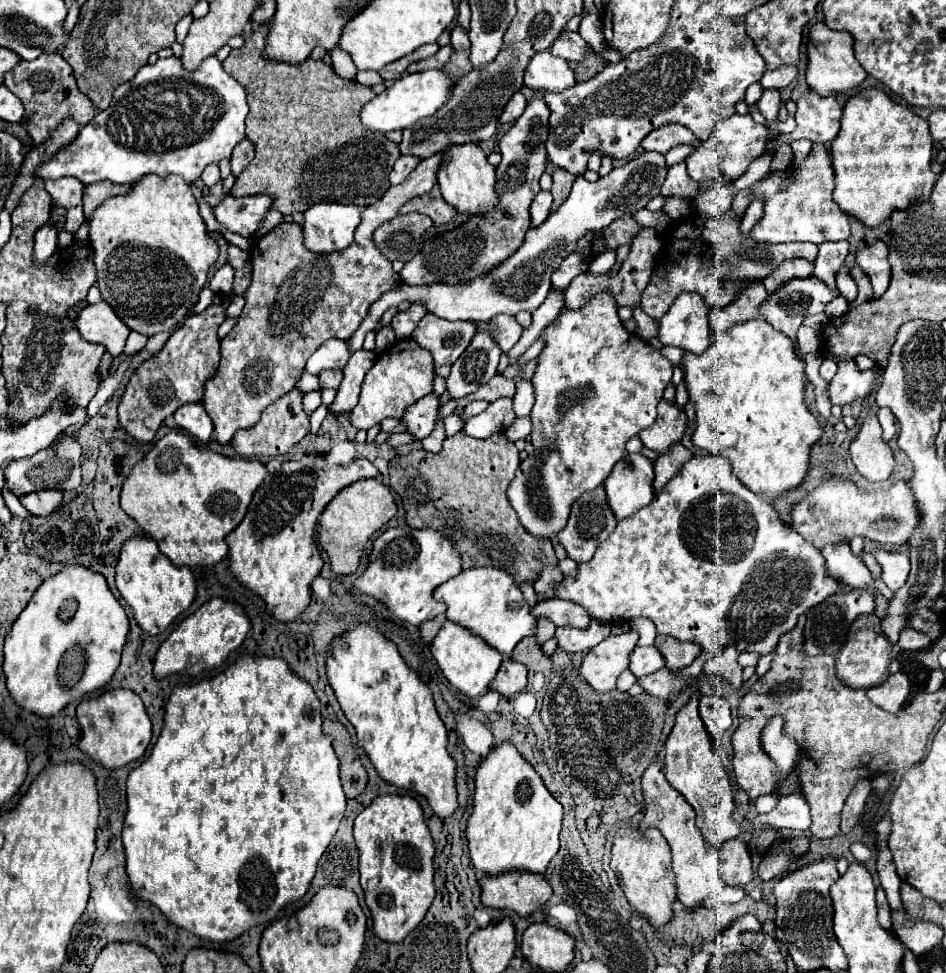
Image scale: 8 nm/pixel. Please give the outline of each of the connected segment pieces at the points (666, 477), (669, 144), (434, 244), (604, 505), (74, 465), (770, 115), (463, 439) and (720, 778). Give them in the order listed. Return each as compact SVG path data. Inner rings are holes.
M676 445L668 455L658 455L654 461L654 491L658 493L672 477L676 477L686 461L692 459L692 451L684 445Z
M664 125L642 141L644 151L656 151L662 155L676 145L696 145L696 137L682 125Z
M534 91L526 111L510 127L510 131L500 139L502 163L496 169L496 189L500 193L500 203L486 217L470 217L464 225L428 239L424 249L414 255L410 263L404 263L398 273L406 285L432 285L438 281L456 283L470 281L480 273L490 271L506 257L510 257L524 241L530 229L530 203L540 191L538 179L546 169L546 137L548 137L548 117L550 109L542 101L542 91Z
M600 485L598 489L592 489L590 493L582 493L582 497L578 497L578 501L574 501L570 517L568 517L568 525L562 529L562 533L558 533L558 541L564 545L570 559L574 559L576 563L582 563L582 561L592 559L598 543L602 543L614 529L616 529L616 517L612 513L612 509L606 501L606 493Z
M60 437L54 447L46 447L38 451L32 457L10 461L4 469L6 485L12 489L14 495L28 495L32 491L40 489L58 489L58 491L74 491L80 485L82 473L80 473L80 457L82 447L74 437Z
M764 91L762 99L758 101L758 109L766 119L776 119L780 111L780 91Z
M498 431L498 433L494 433L494 435L488 437L488 439L470 439L466 433L456 433L454 437L448 437L448 439L444 441L444 449L442 449L440 453L428 453L428 451L420 449L420 451L410 451L406 457L404 457L404 455L394 457L394 459L390 461L390 487L402 497L402 505L404 505L404 509L406 509L406 521L408 521L410 527L416 527L416 529L432 527L432 529L438 529L438 531L442 531L446 537L452 539L452 543L456 545L456 549L458 549L460 555L462 555L462 569L472 569L472 567L482 567L482 565L502 567L502 569L506 569L506 571L516 579L516 585L522 585L524 581L536 581L538 575L540 575L540 571L542 571L542 567L544 567L544 565L556 565L558 559L556 559L556 555L554 555L552 543L550 543L550 541L542 541L542 537L530 535L530 533L522 527L522 523L518 521L518 515L514 513L512 505L508 503L506 489L508 489L510 481L514 479L514 473L516 473L518 465L520 465L518 449L514 447L512 441L506 439L504 431Z
M694 695L676 717L676 723L664 743L664 767L668 783L678 789L684 799L694 807L696 825L710 845L722 845L728 839L740 835L740 827L732 817L736 809L734 791L724 763L716 755L712 737L698 715L698 695Z

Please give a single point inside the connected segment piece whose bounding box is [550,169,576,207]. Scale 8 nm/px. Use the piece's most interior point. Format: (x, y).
(563, 180)

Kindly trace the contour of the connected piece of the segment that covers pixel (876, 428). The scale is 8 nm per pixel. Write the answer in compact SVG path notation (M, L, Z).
M876 415L864 421L858 437L850 445L850 459L868 481L886 481L894 473L894 455L882 439L882 427Z

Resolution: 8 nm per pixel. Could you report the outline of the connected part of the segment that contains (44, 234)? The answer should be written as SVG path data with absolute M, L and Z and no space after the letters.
M48 219L48 223L42 229L38 229L34 239L34 261L44 263L58 247L58 225L54 223L54 219Z

